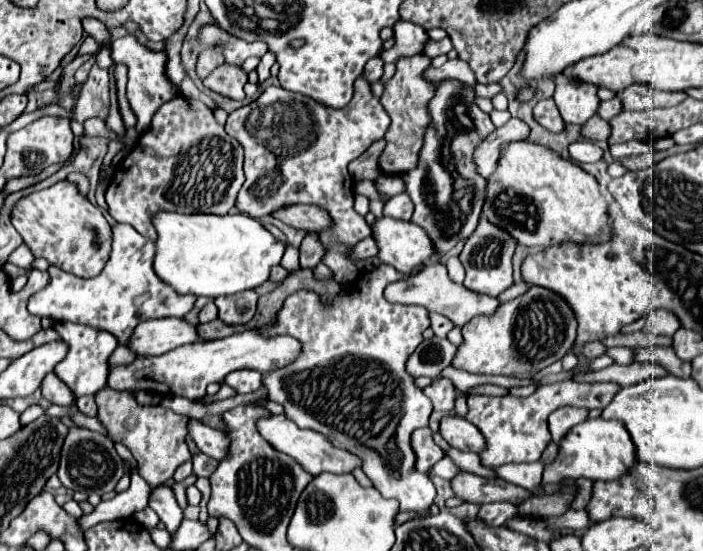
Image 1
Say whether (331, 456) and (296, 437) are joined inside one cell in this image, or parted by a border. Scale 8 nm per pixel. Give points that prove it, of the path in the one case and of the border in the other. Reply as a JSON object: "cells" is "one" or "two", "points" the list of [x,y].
{"cells":"one","points":[[316,441]]}

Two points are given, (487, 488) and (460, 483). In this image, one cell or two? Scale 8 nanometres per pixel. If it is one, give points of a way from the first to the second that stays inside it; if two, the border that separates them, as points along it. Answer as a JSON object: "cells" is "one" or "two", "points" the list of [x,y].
{"cells":"one","points":[[489,497],[461,490]]}

